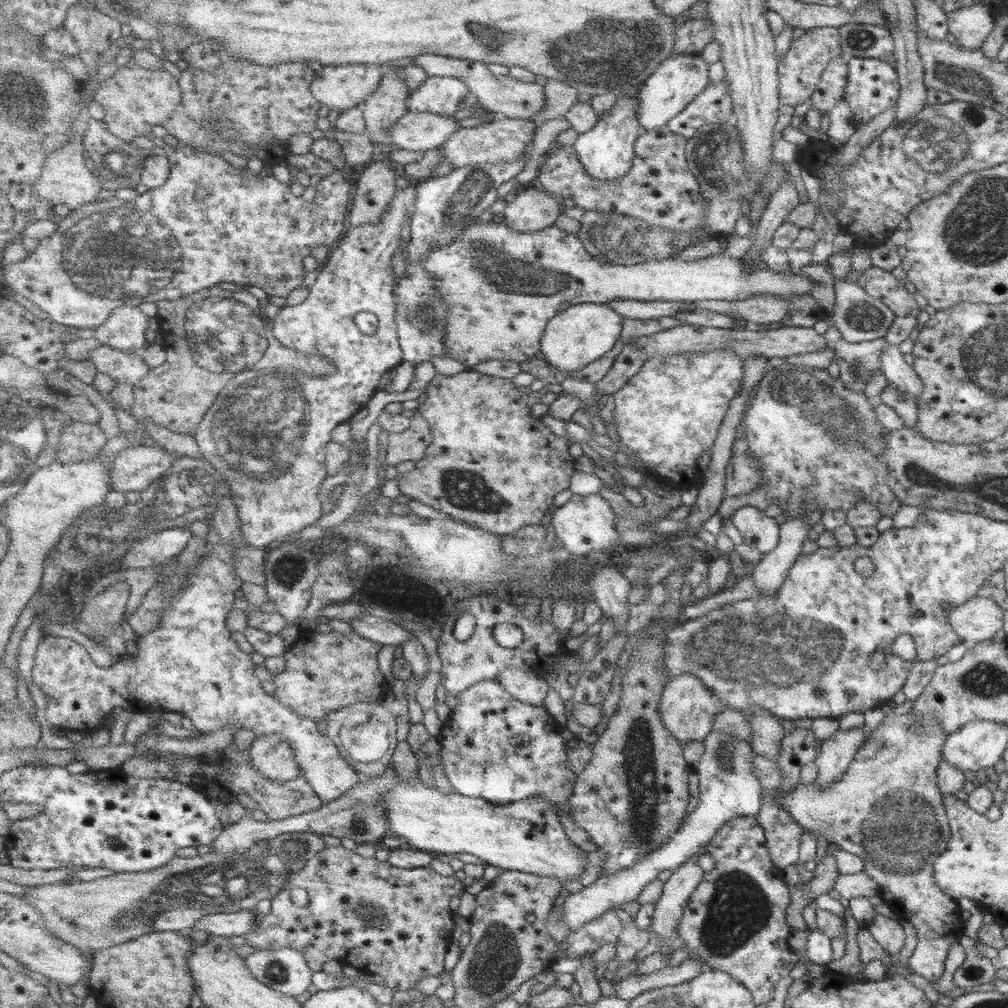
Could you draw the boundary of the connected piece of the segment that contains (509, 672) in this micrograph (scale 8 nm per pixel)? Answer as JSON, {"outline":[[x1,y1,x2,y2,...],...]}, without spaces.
{"outline":[[508,666,501,674,499,682,507,692,527,704,544,706,545,698,552,688,539,674,527,672,516,666]]}

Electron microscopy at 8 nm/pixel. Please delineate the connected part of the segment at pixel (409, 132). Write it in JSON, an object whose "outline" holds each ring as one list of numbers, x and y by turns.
{"outline":[[408,113,391,130,393,144,411,152,426,152,443,147,448,140,461,130,453,117,433,113]]}

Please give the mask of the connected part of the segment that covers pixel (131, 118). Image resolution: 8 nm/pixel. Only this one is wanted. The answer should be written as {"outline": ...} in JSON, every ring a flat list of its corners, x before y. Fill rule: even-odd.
{"outline":[[131,60,117,69,113,76,101,79,93,94,94,100,103,106,104,122,110,132,119,139,133,143,133,138,149,137,155,126,161,126,172,116,177,104,181,104,182,90,179,80,161,68,149,70,135,65]]}

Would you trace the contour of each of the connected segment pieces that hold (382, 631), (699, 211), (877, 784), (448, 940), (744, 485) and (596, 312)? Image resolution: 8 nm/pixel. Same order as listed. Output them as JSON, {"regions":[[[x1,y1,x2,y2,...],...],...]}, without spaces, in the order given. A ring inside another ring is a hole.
{"regions":[[[369,613,361,615,349,624,355,633,369,640,380,642,382,645,402,646,406,640,416,639,409,630,402,628,399,623,395,623,391,619,371,616]],[[668,126,653,131,644,130,637,140,633,168,623,178,615,180,593,178,580,161,574,145,562,146,558,144,556,148,548,153,541,165,536,184,543,190,553,193,559,199,571,198,577,207,585,211,619,212,640,218,650,225,659,225,671,229,676,232,674,245,677,250,683,250,690,244,703,241,703,238,698,234,701,231,704,232,704,197,700,195,699,185,689,172,689,166,687,166,687,160,685,160,685,144,687,144,687,139,671,132]],[[910,711,899,716,885,715,871,735,864,738,863,745,838,781,824,787,797,782,788,793,776,798,802,830,808,830,815,837,823,836,828,843,836,844,842,851,855,854,863,861,862,871,878,884,876,892,879,898,899,920,909,922,915,929,917,943,907,966,912,973,934,985,941,977,949,946,963,935,957,902,947,896,932,877,933,861,946,849,950,835,942,794,935,784,936,768,942,759,940,752,945,740,947,735,932,716,912,716]],[[326,846,314,859,311,859,296,875,291,875,289,882,285,885,285,893,279,895,272,902,272,911,265,917,261,917,262,924,255,928,255,931,245,935,244,939,247,945,253,946,256,951,277,950,281,948,293,948,301,952,308,961,309,967,314,972,323,971,324,965,329,960,339,960,346,963,350,967,360,969,362,974,379,975,384,979,385,986,389,987,393,992,417,990,417,983,424,978,433,976,439,977,445,971,445,954,449,950,453,939,451,932,455,929,455,921,453,921,453,913,451,911,451,898,453,896,460,896,466,888,457,876,445,877,441,876,439,872,435,872,430,867,419,868,403,868,392,865,388,860,381,861,375,857,364,858,361,854,351,851,341,846],[293,888,303,888,307,891,310,904,305,907,297,907,289,900,289,890]],[[735,439,731,444,729,464,732,465,731,478,723,481,723,494,725,497,746,495,755,487,759,475,754,466,750,464,747,442,745,439]],[[607,304,571,305,549,321,541,339,542,354,555,368,576,372,613,350,622,338,623,324,624,316]]]}

